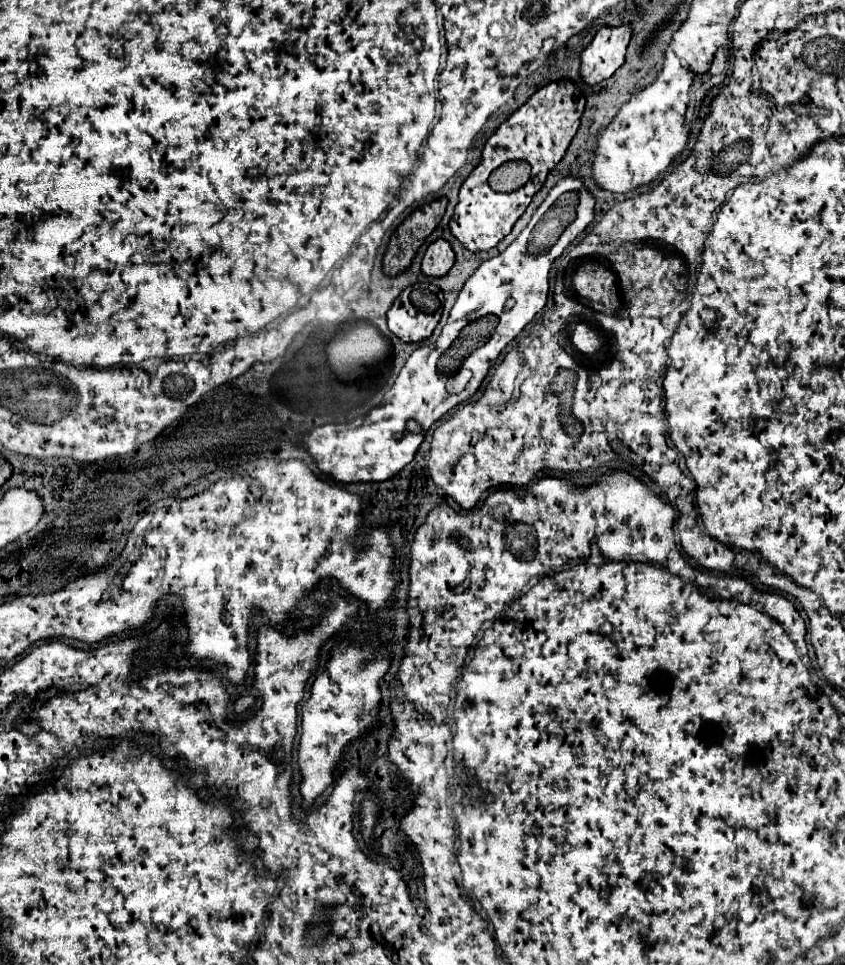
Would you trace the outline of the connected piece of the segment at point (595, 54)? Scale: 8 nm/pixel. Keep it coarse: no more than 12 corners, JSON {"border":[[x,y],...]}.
{"border":[[602,27],[580,55],[596,85],[624,63],[632,29]]}

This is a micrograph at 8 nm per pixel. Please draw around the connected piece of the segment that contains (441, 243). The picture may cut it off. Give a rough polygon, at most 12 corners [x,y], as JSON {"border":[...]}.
{"border":[[446,239],[430,243],[422,273],[442,277],[454,265]]}

